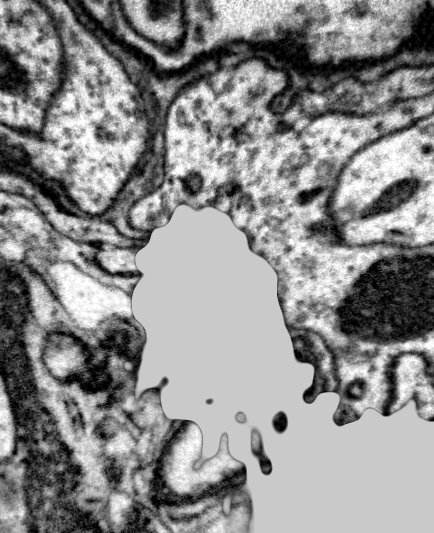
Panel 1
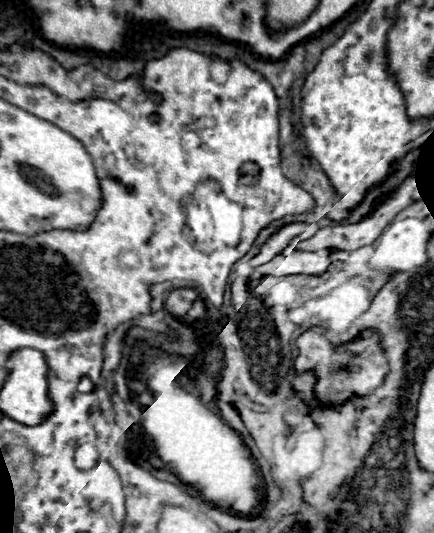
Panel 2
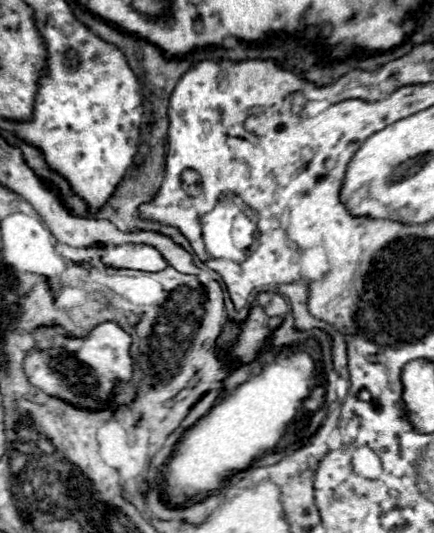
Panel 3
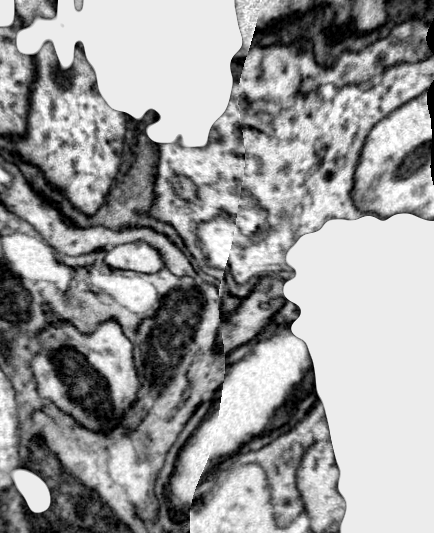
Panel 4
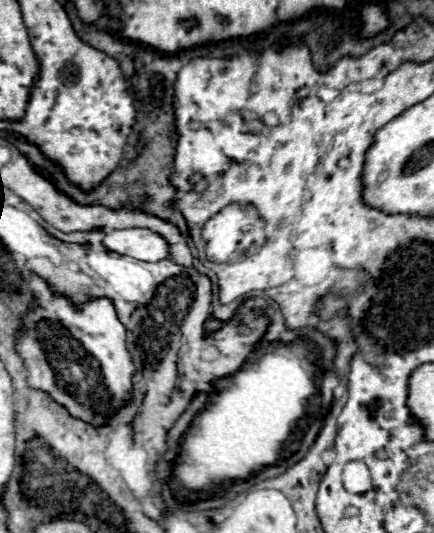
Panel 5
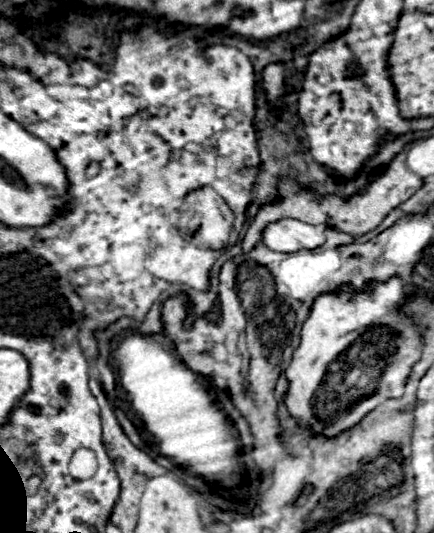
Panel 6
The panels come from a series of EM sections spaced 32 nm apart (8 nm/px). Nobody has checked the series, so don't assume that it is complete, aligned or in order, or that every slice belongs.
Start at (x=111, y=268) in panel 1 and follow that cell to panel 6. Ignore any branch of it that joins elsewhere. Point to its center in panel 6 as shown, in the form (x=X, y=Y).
(x=284, y=237)

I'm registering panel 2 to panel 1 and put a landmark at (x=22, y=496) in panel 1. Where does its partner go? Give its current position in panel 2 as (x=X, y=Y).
(x=414, y=499)

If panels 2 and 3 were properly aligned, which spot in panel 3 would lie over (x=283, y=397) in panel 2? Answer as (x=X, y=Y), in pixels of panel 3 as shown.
(x=139, y=395)

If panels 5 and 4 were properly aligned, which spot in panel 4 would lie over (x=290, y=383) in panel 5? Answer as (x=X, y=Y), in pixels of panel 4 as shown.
(x=295, y=354)

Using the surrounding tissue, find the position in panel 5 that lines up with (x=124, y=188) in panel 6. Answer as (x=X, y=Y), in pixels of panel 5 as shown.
(x=317, y=191)

